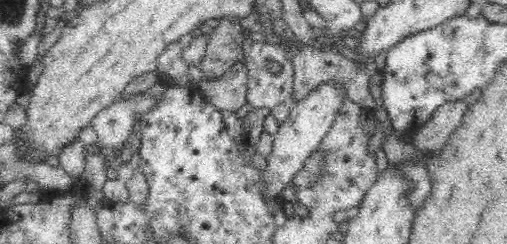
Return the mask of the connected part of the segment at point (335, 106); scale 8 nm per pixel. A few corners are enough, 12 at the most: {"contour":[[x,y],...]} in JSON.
{"contour":[[326,81],[294,103],[279,124],[267,166],[265,198],[284,187],[327,136],[342,102]]}

